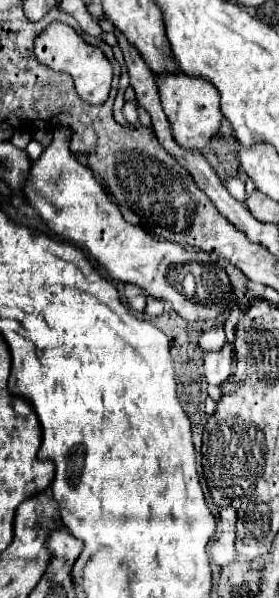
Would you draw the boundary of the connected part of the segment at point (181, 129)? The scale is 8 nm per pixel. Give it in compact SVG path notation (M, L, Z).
M167 75L157 79L163 111L171 123L173 139L183 149L205 149L217 135L223 121L219 107L219 93L203 79L191 79L187 75Z

